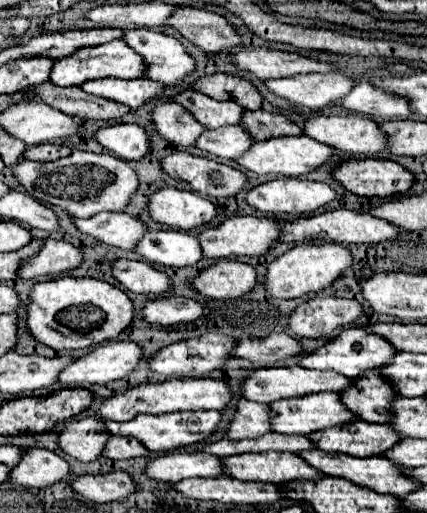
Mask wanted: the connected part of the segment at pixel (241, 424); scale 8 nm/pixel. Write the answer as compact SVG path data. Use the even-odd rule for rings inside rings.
M240 399L236 405L236 415L226 431L228 437L232 439L256 439L266 433L272 433L272 423L268 419L268 405Z

